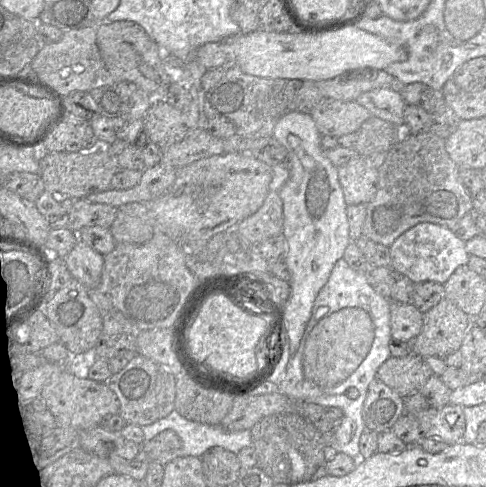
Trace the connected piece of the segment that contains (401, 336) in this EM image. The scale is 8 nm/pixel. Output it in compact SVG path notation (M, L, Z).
M390 301L391 338L412 342L422 328L422 316L414 304Z

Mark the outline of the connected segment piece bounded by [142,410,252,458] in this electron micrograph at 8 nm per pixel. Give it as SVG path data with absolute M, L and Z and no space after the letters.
M173 410L168 416L142 427L144 441L164 430L175 432L182 442L182 456L201 457L208 449L222 447L237 454L252 445L250 430L230 432L221 425L209 425L188 420Z

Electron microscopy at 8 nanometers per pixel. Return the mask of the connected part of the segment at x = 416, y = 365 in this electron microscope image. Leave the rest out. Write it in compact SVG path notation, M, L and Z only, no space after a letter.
M409 353L386 359L377 369L376 379L404 397L420 391L431 374L424 358Z

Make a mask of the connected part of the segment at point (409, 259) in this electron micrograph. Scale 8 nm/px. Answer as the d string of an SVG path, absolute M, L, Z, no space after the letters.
M419 223L404 232L389 247L390 268L407 276L414 284L431 281L443 285L458 267L467 265L470 255L465 243L446 227Z

